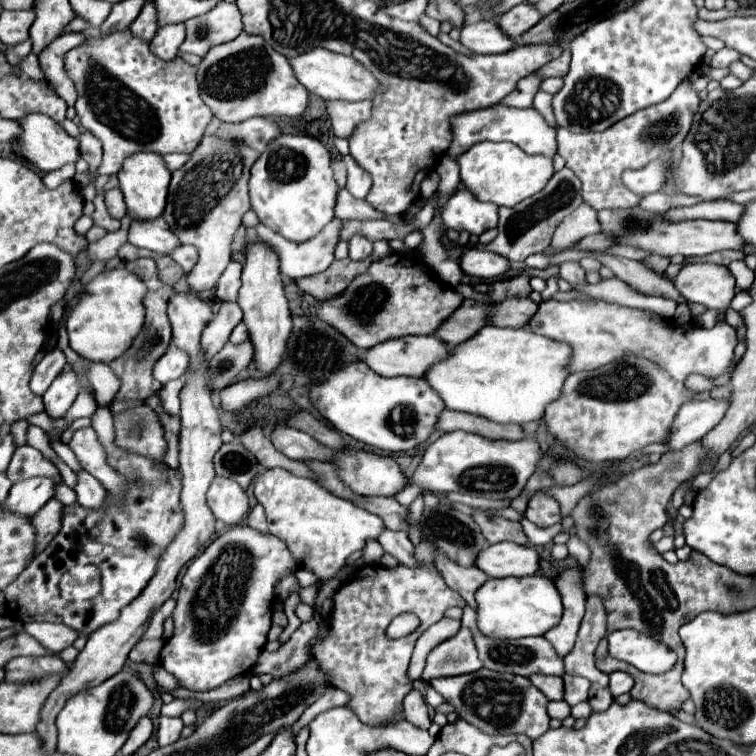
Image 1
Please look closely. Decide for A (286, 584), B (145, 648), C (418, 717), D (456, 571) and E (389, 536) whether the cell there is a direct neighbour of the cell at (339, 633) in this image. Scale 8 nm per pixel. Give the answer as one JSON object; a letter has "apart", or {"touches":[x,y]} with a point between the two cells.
{"A":"apart","B":"apart","C":{"touches":[403,699]},"D":{"touches":[445,580]},"E":{"touches":[413,557]}}

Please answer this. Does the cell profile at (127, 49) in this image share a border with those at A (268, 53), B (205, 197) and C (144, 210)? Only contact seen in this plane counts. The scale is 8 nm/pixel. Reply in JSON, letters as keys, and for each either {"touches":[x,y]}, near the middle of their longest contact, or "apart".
{"A":{"touches":[200,93]},"B":{"touches":[198,145]},"C":{"touches":[136,153]}}

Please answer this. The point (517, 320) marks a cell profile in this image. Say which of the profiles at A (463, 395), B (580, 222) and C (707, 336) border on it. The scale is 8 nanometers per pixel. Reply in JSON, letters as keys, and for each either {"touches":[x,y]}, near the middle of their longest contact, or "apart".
{"A":{"touches":[506,326]},"B":"apart","C":{"touches":[533,315]}}

